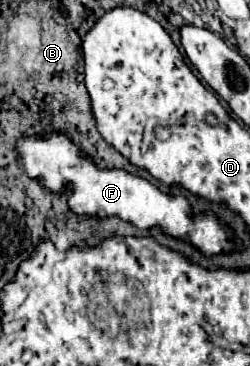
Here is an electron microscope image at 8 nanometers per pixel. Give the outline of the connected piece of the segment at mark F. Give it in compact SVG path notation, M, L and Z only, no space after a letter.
M53 132L47 138L21 138L17 142L21 164L25 172L31 178L43 178L43 186L47 186L51 192L59 194L63 186L69 182L73 184L73 192L69 196L69 208L77 214L97 214L101 218L105 216L119 216L127 222L133 222L137 228L151 228L159 224L167 234L183 238L197 246L205 254L217 254L231 250L231 230L221 226L219 220L213 214L207 216L189 216L191 206L187 198L183 196L167 196L151 182L131 176L125 170L97 170L93 160L85 158L79 148L61 132Z

